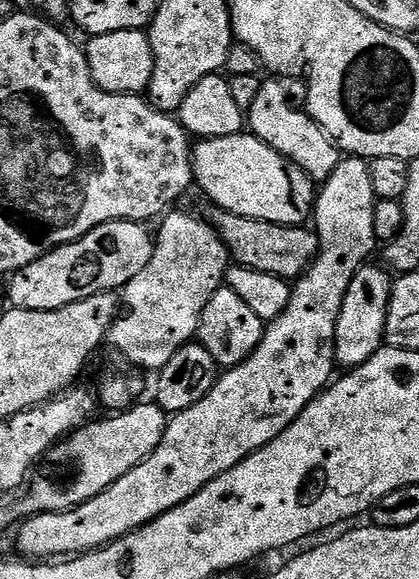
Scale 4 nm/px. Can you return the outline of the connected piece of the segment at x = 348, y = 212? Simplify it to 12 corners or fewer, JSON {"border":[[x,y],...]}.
{"border":[[369,161],[316,193],[320,247],[254,354],[114,486],[27,517],[32,562],[105,548],[269,444],[337,371],[378,244]]}

